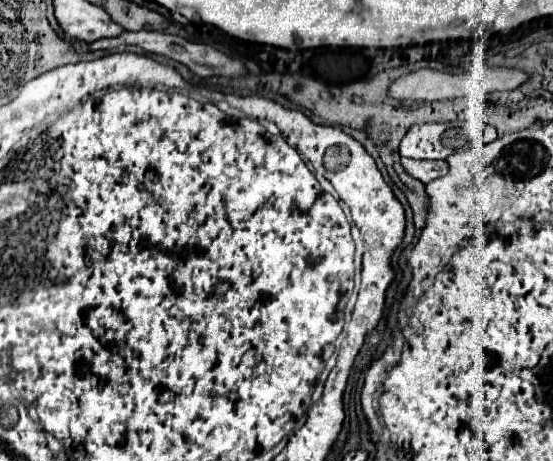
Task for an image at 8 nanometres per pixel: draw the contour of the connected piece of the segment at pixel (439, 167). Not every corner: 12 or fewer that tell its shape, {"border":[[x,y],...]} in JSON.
{"border":[[401,158],[403,168],[421,182],[449,172],[447,160]]}

